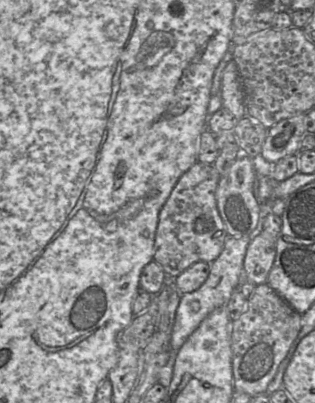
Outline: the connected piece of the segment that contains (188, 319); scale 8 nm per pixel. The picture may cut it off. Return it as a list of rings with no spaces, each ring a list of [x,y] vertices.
[[[229,236],[221,254],[213,262],[207,280],[197,290],[182,294],[180,304],[171,331],[170,350],[178,352],[180,347],[198,328],[201,322],[215,309],[225,306],[234,290],[239,289],[239,279],[243,271],[243,262],[252,237]]]

